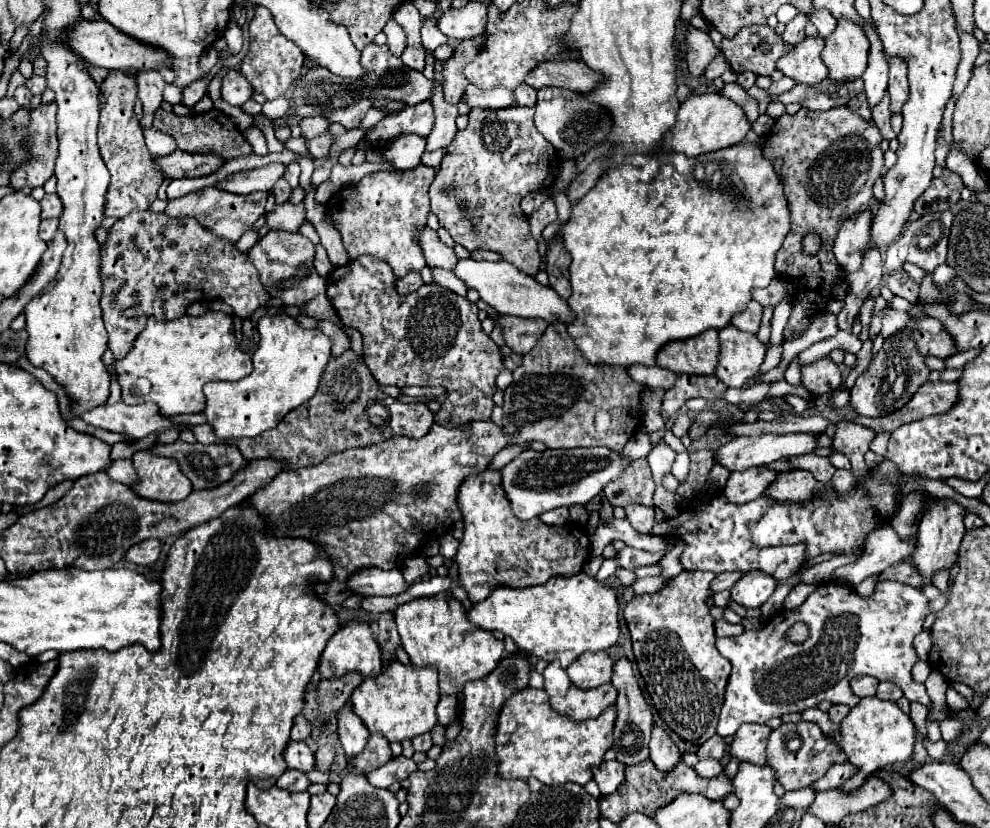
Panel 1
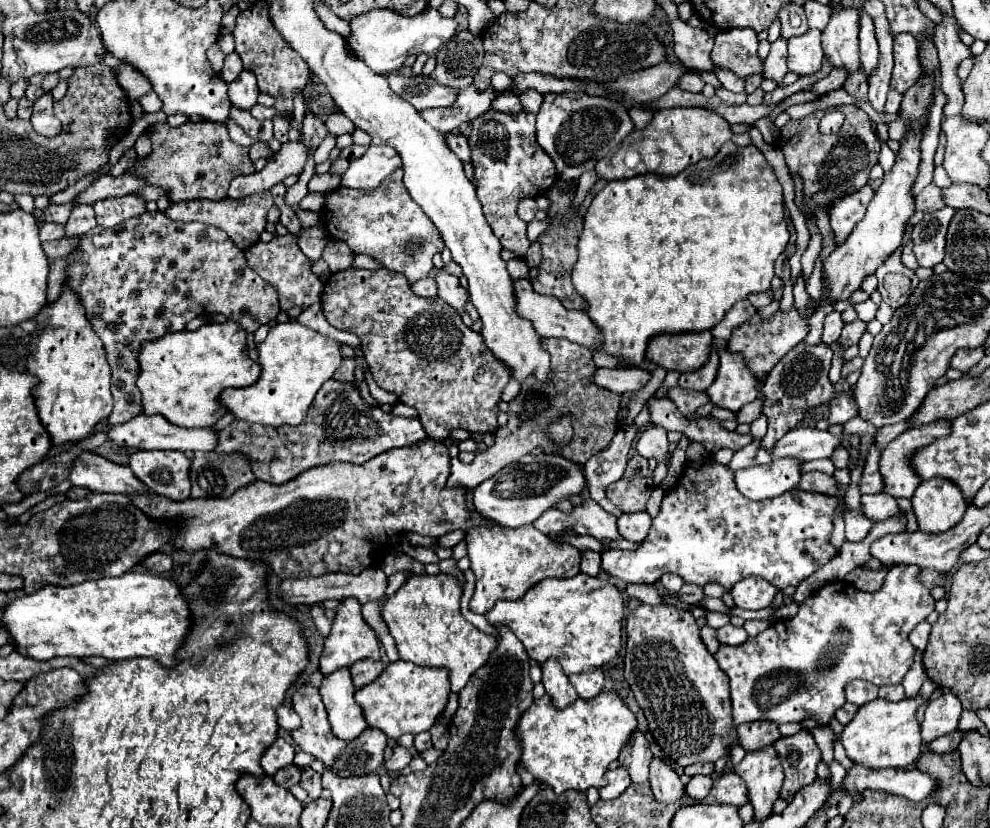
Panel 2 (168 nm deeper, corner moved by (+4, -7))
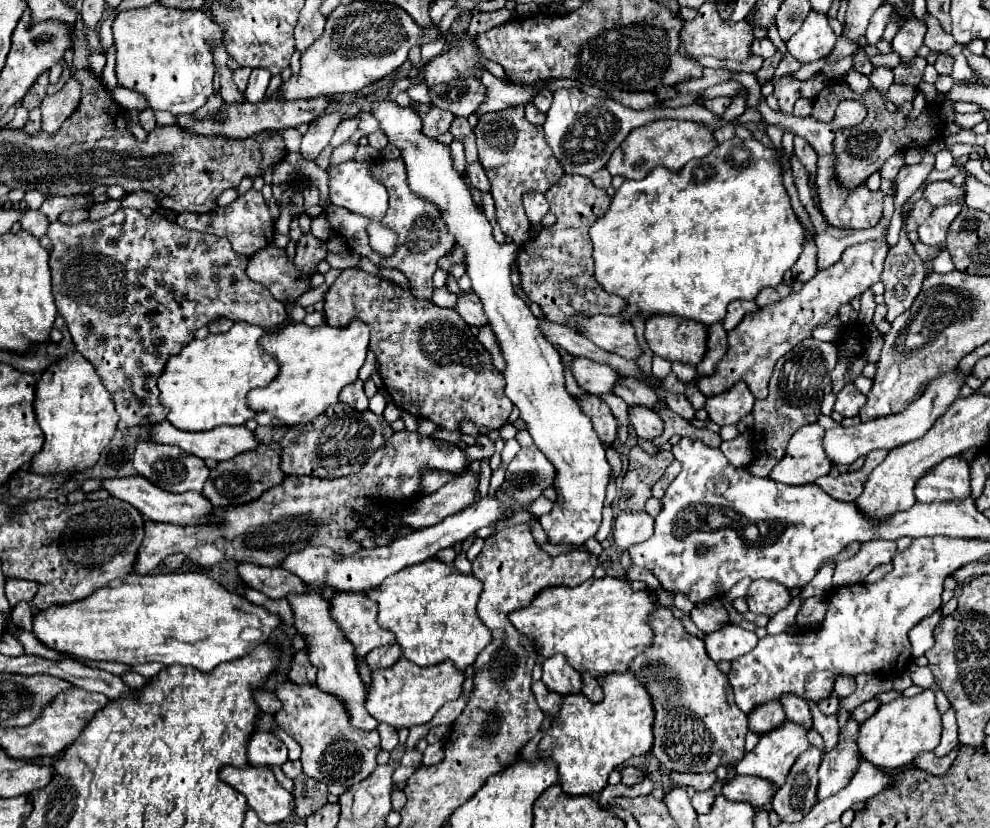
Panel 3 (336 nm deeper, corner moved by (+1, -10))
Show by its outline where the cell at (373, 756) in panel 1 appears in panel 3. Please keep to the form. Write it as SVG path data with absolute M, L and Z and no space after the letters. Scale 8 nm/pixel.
M283 682L275 694L283 704L275 714L275 722L301 746L305 776L317 782L349 788L365 780L377 768L375 758L379 752L379 734L351 726L345 704L337 696L323 692L317 684L299 686L293 682Z

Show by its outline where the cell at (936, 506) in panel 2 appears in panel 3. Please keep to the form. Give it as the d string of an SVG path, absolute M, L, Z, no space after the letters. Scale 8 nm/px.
M951 456L947 460L941 460L935 464L935 468L929 468L927 474L923 474L923 480L915 486L915 496L919 502L933 502L933 500L961 500L961 496L969 496L969 464L961 456Z

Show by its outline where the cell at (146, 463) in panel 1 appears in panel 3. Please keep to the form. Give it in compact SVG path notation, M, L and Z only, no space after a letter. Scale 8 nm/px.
M139 440L137 442L133 464L135 464L135 470L139 472L139 476L147 478L149 482L153 482L155 486L159 486L167 492L177 492L177 494L187 492L187 490L201 492L205 480L209 478L209 468L207 468L205 460L195 458L193 454L187 454L177 446L159 444L153 440Z

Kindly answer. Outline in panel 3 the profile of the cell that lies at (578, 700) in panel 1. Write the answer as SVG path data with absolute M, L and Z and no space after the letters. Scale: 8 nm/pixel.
M555 654L543 662L543 682L549 690L563 696L581 692L581 674L567 662L563 654Z

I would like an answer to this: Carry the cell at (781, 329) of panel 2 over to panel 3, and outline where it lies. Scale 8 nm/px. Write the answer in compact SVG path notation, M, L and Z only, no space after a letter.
M871 240L851 246L843 252L839 262L825 270L819 270L809 282L801 286L799 292L791 292L787 298L747 314L729 332L727 352L715 366L715 372L711 376L701 376L697 380L697 388L703 392L703 396L715 396L729 390L737 382L745 382L755 398L767 398L767 384L775 368L775 362L781 356L785 356L791 348L795 348L801 340L809 338L817 326L837 316L841 304L863 294L867 288L879 282L887 250L887 240Z

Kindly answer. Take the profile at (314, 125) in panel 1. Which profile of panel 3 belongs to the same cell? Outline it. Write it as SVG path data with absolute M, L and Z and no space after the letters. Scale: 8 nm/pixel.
M361 112L357 114L357 118L359 118L359 130L363 130L365 134L371 134L379 128L379 122L373 118L371 112Z

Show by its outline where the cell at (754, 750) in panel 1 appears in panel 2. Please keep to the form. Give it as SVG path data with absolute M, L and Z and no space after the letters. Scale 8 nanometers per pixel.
M752 723L752 725L740 725L738 731L738 745L752 753L752 751L760 751L772 745L772 741L776 741L776 737L780 737L778 733L778 725L768 725L768 723Z

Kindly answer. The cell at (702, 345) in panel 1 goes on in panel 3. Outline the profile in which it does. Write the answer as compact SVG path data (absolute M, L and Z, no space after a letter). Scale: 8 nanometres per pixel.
M649 316L645 322L645 340L653 354L697 366L707 350L707 328L695 320L679 316Z

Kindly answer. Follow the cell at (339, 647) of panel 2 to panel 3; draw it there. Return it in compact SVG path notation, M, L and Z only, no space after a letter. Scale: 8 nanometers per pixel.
M337 592L331 598L331 616L343 626L347 640L355 646L355 656L363 658L373 648L395 642L391 630L377 624L377 602L361 592Z

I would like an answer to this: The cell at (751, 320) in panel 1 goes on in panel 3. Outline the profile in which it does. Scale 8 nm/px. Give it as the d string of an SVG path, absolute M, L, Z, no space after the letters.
M735 300L727 306L727 316L723 320L723 326L725 330L729 332L731 328L735 328L739 324L739 320L747 314L747 312L755 312L757 310L757 304L755 302L745 302L745 300Z

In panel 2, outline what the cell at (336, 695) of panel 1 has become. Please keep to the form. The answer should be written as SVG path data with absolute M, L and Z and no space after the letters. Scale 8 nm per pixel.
M358 661L356 665L350 667L350 675L352 675L352 683L356 689L360 689L362 685L372 683L380 673L382 673L382 663L380 661Z

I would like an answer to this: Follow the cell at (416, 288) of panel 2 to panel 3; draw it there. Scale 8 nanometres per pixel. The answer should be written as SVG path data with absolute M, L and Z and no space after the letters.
M443 286L443 288L437 288L437 290L433 292L431 302L437 304L437 306L441 306L441 308L455 308L457 296L455 296L453 292L449 292L449 290Z

